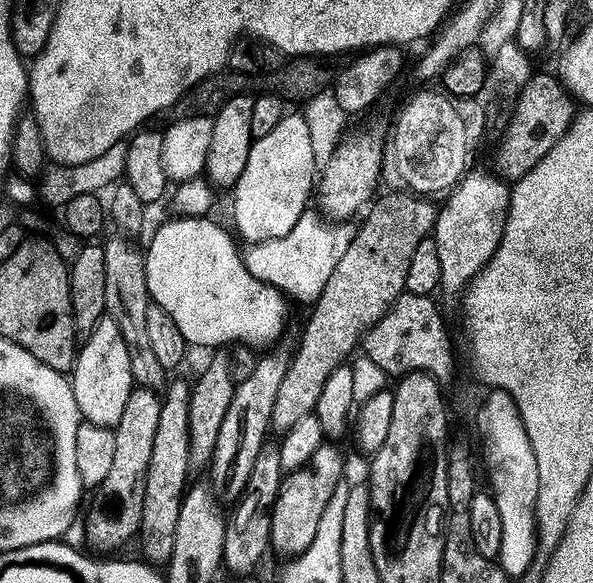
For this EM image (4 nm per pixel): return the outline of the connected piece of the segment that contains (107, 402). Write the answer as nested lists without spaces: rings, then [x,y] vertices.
[[[106,314],[94,326],[92,333],[79,345],[76,362],[70,373],[74,402],[81,417],[87,423],[103,428],[115,429],[122,410],[126,407],[126,398],[130,398],[134,381],[130,374],[130,354],[126,354],[126,342],[114,323],[114,318]]]

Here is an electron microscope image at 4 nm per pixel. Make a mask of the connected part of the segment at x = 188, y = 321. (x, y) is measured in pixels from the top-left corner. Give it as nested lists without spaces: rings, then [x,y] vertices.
[[[182,216],[171,219],[153,234],[152,241],[148,244],[148,252],[146,248],[143,253],[144,273],[151,303],[166,310],[166,314],[174,318],[185,345],[228,346],[239,342],[255,350],[275,345],[279,341],[276,339],[284,332],[284,319],[288,316],[289,301],[285,294],[274,285],[264,284],[254,278],[254,274],[250,274],[244,264],[241,249],[236,249],[236,244],[232,241],[233,235],[230,232],[229,235],[222,225],[215,224],[212,218]]]

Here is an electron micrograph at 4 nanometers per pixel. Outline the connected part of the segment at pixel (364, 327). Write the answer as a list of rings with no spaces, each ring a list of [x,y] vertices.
[[[391,190],[385,193],[367,209],[368,217],[353,231],[346,254],[338,258],[334,274],[330,274],[326,286],[322,286],[322,294],[309,311],[313,312],[304,324],[300,345],[295,345],[286,378],[282,378],[278,398],[274,398],[272,428],[280,434],[288,432],[298,418],[314,412],[326,378],[357,351],[369,330],[406,292],[406,270],[410,270],[414,249],[418,242],[433,235],[438,208],[428,201],[431,199],[427,195]]]

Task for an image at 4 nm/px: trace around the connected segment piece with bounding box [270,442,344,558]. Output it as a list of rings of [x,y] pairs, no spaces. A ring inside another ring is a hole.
[[[324,442],[314,451],[307,464],[289,471],[281,479],[280,492],[272,507],[270,522],[271,551],[281,552],[284,558],[300,556],[314,542],[314,534],[318,534],[318,522],[322,522],[322,514],[330,502],[332,493],[341,487],[344,476],[344,460],[340,452],[330,442]]]

